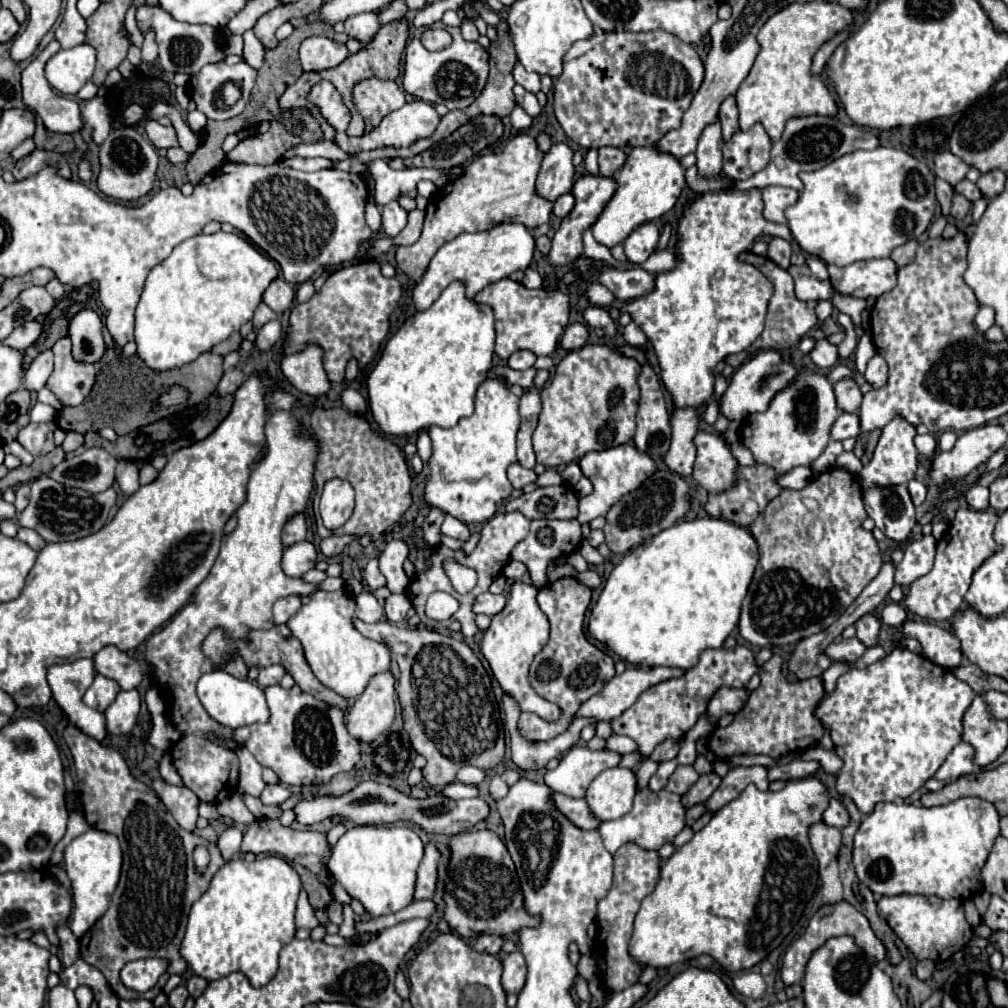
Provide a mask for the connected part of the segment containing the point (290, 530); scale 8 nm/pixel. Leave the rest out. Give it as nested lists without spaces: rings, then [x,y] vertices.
[[[297,513],[297,515],[293,515],[293,517],[285,523],[285,527],[283,527],[283,533],[281,533],[283,545],[287,547],[287,545],[293,545],[293,543],[297,543],[297,541],[303,541],[305,535],[307,535],[305,515],[303,515],[303,513]]]

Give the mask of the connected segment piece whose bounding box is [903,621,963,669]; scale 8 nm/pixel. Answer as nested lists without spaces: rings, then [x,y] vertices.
[[[907,621],[903,625],[903,633],[907,637],[919,639],[919,643],[923,645],[923,657],[933,661],[935,665],[953,669],[963,663],[961,641],[957,641],[957,637],[951,631],[947,631],[935,623]]]

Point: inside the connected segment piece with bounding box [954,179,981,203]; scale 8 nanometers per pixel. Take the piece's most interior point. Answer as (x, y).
(966, 188)

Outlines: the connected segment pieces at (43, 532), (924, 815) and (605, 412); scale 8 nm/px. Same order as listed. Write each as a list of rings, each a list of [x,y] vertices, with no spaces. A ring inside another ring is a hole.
[[[41,475],[39,479],[35,479],[31,483],[31,497],[29,497],[29,505],[19,513],[17,523],[21,527],[31,527],[35,529],[47,543],[53,541],[73,541],[73,539],[81,539],[87,537],[95,531],[99,531],[107,519],[109,519],[109,511],[115,505],[117,499],[117,491],[113,487],[109,487],[105,493],[89,493],[81,491],[81,489],[69,489],[57,481],[53,481],[47,475]]]
[[[961,797],[953,803],[947,803],[947,805],[939,805],[939,807],[923,807],[923,805],[911,805],[911,803],[877,803],[875,805],[875,811],[865,815],[857,833],[855,833],[855,845],[853,845],[853,865],[855,865],[855,873],[857,877],[861,879],[861,883],[865,883],[875,895],[899,895],[899,893],[917,893],[917,895],[937,895],[941,899],[951,899],[951,897],[957,897],[957,899],[969,899],[973,897],[977,891],[983,889],[983,883],[981,883],[981,867],[991,851],[991,845],[995,841],[995,837],[999,835],[999,813],[997,809],[985,801],[985,799],[979,799],[979,797]]]
[[[593,343],[569,351],[541,389],[543,409],[533,433],[537,463],[559,467],[581,459],[589,451],[603,451],[627,443],[635,435],[639,373],[641,365],[635,359],[625,357],[617,345]]]

